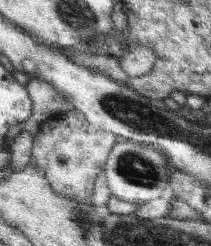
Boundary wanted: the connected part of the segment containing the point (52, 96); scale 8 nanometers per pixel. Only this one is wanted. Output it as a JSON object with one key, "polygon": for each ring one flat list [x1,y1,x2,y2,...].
{"polygon":[[31,79,27,87,34,103,33,113,21,123,23,131,36,134,38,127,44,123,46,117,52,117,54,113,62,113,74,109,70,101,66,101,48,81,44,79]]}

